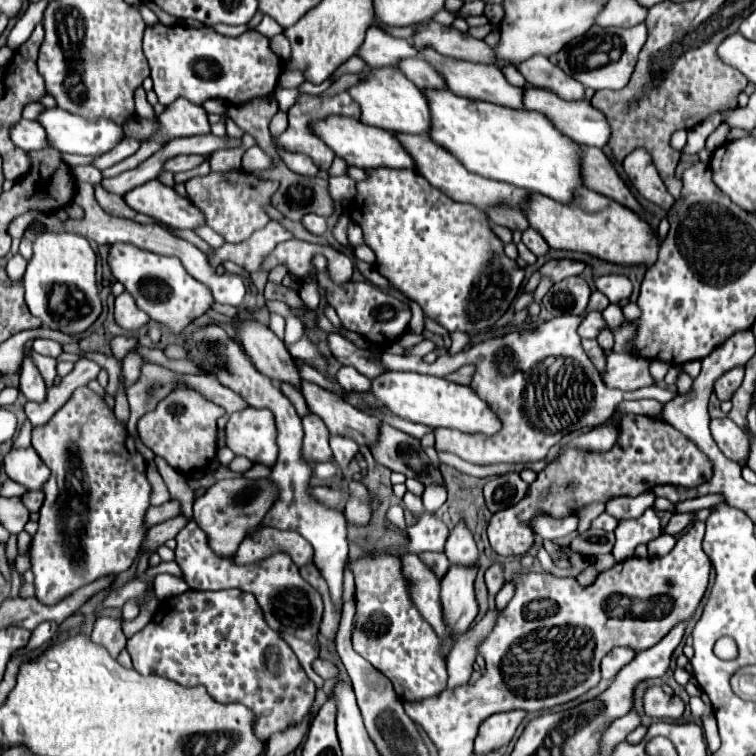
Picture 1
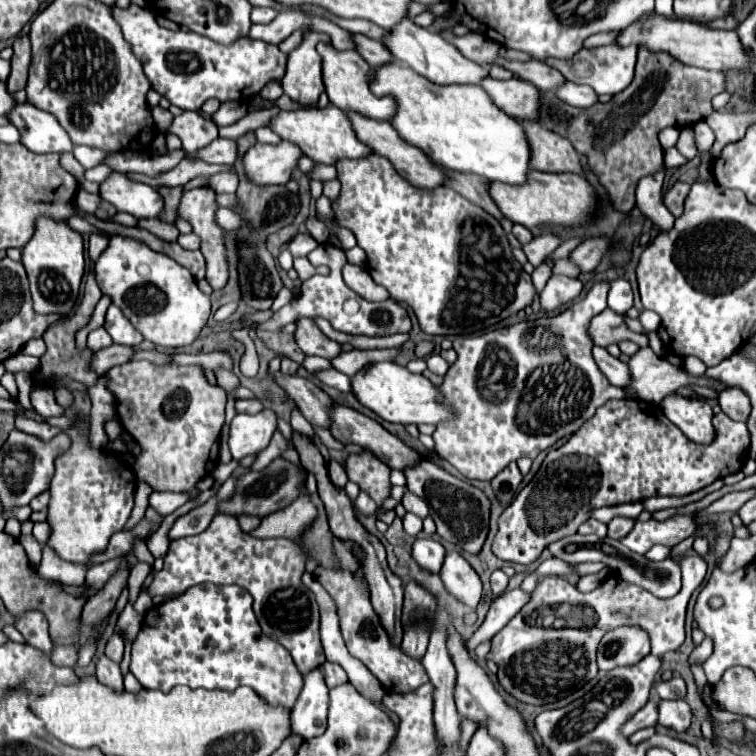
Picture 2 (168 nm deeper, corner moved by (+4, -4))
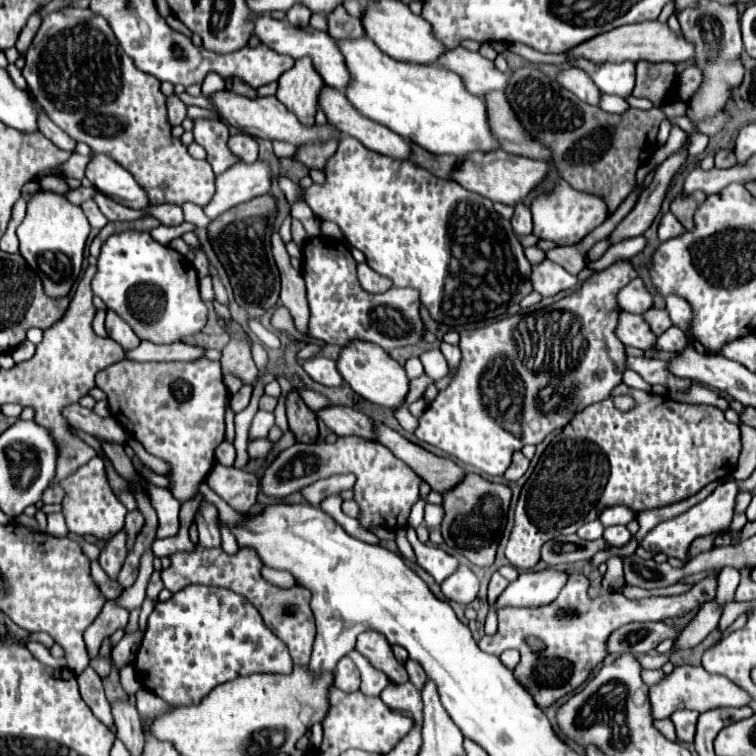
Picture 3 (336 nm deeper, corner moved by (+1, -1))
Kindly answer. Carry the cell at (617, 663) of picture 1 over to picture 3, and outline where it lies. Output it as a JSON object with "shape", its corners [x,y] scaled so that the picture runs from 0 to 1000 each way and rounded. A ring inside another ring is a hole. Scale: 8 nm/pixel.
{"shape":[[[831,824],[804,843],[802,858],[807,866],[857,864],[884,843],[894,843],[894,835],[884,824]]]}

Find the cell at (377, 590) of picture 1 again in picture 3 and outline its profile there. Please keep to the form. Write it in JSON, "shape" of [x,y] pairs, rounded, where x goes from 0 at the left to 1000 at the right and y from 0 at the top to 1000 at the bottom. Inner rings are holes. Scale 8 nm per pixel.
{"shape":[[[495,832],[476,837],[471,845],[471,861],[476,861],[497,885],[508,888],[519,903],[540,901],[540,890],[537,890],[534,880],[521,869],[516,851],[511,848],[511,843],[505,837],[500,837]]]}

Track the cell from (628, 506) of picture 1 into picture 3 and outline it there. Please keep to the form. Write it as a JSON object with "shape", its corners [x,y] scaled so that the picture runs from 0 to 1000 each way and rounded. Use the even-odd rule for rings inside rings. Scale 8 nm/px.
{"shape":[[[810,694],[799,702],[799,713],[807,716],[807,721],[812,724],[823,724],[833,716],[833,702],[828,694]]]}

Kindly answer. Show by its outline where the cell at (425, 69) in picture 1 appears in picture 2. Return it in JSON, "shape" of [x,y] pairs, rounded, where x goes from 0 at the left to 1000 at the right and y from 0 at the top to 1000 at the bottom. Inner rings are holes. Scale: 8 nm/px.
{"shape":[[[470,45],[470,69],[475,69],[475,74],[480,74],[480,79],[496,90],[520,79],[515,66],[501,53],[485,50],[483,45]]]}

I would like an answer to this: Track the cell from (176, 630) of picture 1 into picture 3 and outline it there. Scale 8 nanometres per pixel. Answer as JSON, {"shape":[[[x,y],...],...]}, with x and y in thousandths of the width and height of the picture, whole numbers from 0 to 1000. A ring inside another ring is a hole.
{"shape":[[[251,774],[230,784],[220,798],[209,798],[196,816],[193,837],[177,874],[180,893],[190,911],[206,917],[225,933],[262,930],[278,911],[291,903],[333,893],[333,890],[386,890],[389,874],[376,853],[347,821],[331,795],[307,779],[280,774]]]}

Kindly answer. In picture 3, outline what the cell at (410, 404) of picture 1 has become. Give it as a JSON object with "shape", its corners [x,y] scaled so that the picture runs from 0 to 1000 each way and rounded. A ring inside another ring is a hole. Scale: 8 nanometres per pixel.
{"shape":[[[481,451],[458,456],[458,462],[452,462],[452,470],[447,475],[447,491],[468,520],[516,544],[526,544],[529,538],[534,538],[537,525],[542,520],[542,501],[534,485],[524,475],[519,475],[511,464],[505,464],[500,456],[487,456]]]}

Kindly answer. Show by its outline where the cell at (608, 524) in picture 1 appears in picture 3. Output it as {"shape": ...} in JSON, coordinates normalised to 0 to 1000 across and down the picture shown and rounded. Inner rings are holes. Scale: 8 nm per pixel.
{"shape":[[[791,687],[783,692],[775,692],[765,700],[765,710],[770,710],[770,713],[791,713],[791,710],[796,710],[796,705],[799,705],[799,694]]]}

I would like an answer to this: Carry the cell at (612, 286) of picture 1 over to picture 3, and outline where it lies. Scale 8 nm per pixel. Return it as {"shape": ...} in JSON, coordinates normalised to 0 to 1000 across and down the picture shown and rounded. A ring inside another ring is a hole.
{"shape":[[[839,369],[828,380],[823,380],[815,396],[820,409],[831,414],[852,414],[862,406],[862,390],[854,385],[849,369]]]}

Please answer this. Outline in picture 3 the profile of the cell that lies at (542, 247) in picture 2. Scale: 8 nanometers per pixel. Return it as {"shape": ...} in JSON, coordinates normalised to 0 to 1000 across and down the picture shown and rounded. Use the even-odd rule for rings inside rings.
{"shape":[[[741,239],[735,250],[725,258],[714,258],[704,266],[704,290],[706,290],[706,311],[712,316],[733,319],[735,324],[762,324],[767,321],[786,300],[799,295],[804,287],[802,271],[796,271],[794,261],[780,261],[775,255],[765,255],[749,239]]]}

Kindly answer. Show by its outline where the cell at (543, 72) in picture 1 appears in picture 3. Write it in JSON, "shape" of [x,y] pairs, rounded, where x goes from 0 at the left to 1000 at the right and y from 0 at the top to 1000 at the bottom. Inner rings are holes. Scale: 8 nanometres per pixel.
{"shape":[[[794,126],[791,142],[802,149],[825,149],[831,144],[831,136],[815,126]]]}

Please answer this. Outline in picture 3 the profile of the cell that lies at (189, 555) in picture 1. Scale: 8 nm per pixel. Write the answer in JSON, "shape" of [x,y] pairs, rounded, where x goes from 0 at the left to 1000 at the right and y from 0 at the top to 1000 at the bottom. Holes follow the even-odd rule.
{"shape":[[[259,718],[254,729],[235,729],[235,731],[225,734],[225,750],[214,753],[212,761],[214,761],[217,776],[225,784],[233,784],[254,771],[299,776],[299,779],[310,779],[310,782],[320,784],[344,808],[354,832],[378,851],[378,856],[384,858],[386,874],[394,880],[407,880],[413,856],[415,856],[415,845],[418,845],[418,819],[410,806],[413,784],[399,774],[373,779],[373,776],[354,771],[344,758],[347,750],[349,750],[349,745],[344,742],[341,731],[333,724],[317,724],[315,731],[302,734],[294,724],[275,726],[275,724],[267,724],[265,718]]]}

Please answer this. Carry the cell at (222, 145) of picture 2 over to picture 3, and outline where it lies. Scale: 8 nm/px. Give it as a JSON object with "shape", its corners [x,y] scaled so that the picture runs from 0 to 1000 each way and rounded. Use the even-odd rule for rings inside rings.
{"shape":[[[325,176],[304,179],[302,197],[307,200],[307,205],[312,205],[317,213],[325,213],[325,216],[341,210],[341,189],[336,181],[331,181]]]}

